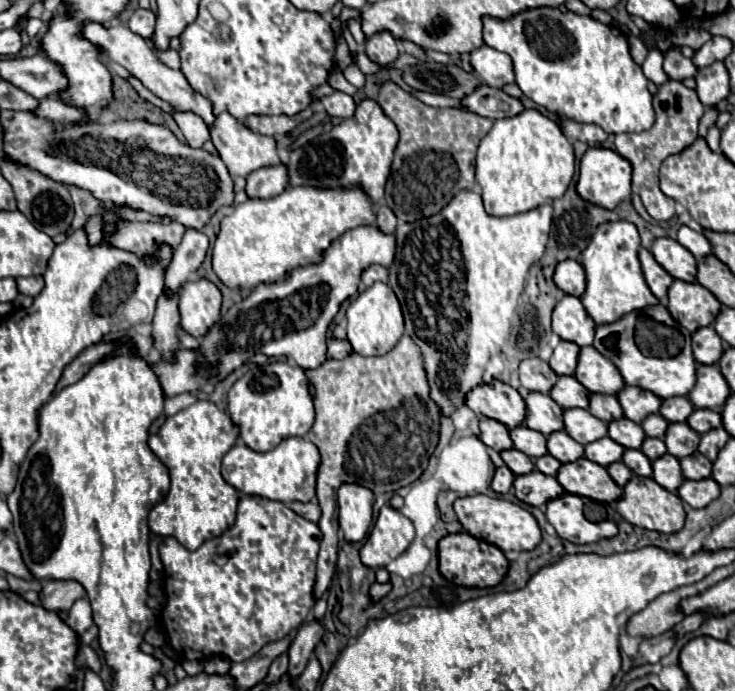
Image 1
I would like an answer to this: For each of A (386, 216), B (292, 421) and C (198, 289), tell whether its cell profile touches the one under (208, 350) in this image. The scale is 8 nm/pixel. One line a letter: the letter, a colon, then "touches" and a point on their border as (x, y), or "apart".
A: touches (382, 230)
B: touches (296, 364)
C: touches (212, 326)

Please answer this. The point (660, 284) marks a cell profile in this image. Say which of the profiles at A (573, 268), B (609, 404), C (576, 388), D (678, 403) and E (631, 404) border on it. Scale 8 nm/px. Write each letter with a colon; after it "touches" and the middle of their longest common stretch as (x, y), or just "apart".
A: apart
B: apart
C: apart
D: apart
E: apart

